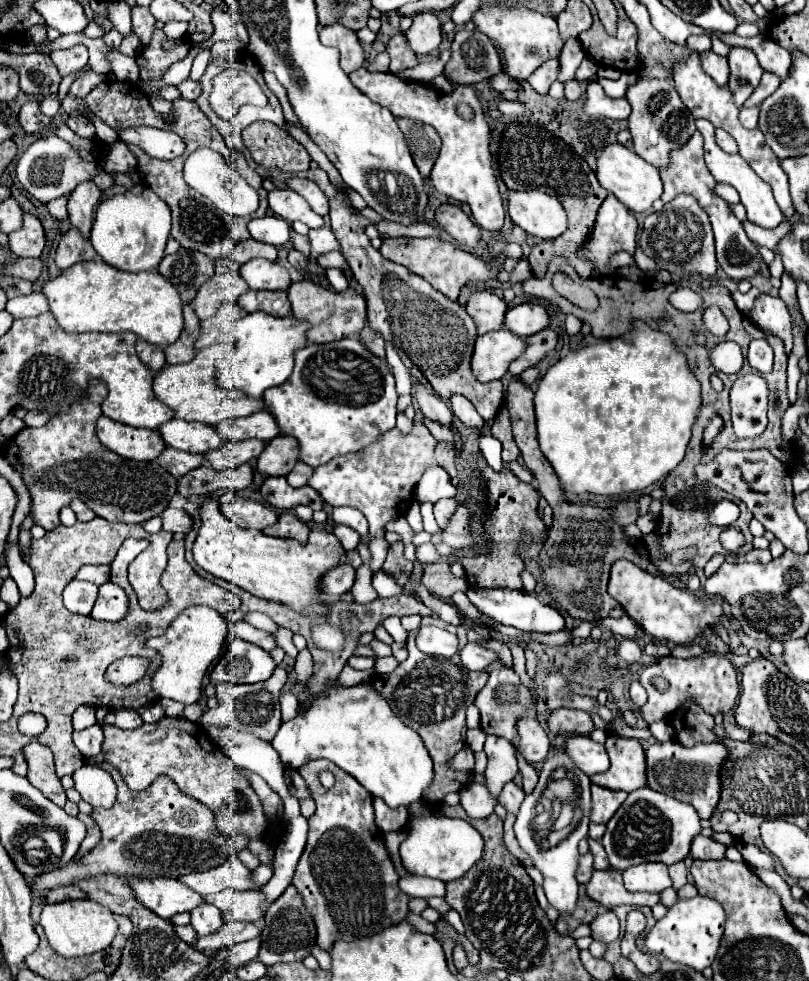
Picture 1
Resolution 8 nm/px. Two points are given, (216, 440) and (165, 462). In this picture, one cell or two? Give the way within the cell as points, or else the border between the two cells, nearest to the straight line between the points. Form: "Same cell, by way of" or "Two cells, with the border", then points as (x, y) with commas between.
Two cells, with the border (167, 446), (171, 446), (172, 448), (177, 448), (178, 450), (189, 452), (192, 454), (205, 455)

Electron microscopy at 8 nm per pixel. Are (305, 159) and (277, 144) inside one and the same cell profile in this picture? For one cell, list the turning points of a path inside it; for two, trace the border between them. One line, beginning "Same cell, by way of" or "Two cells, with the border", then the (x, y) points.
Same cell, by way of (291, 152)

